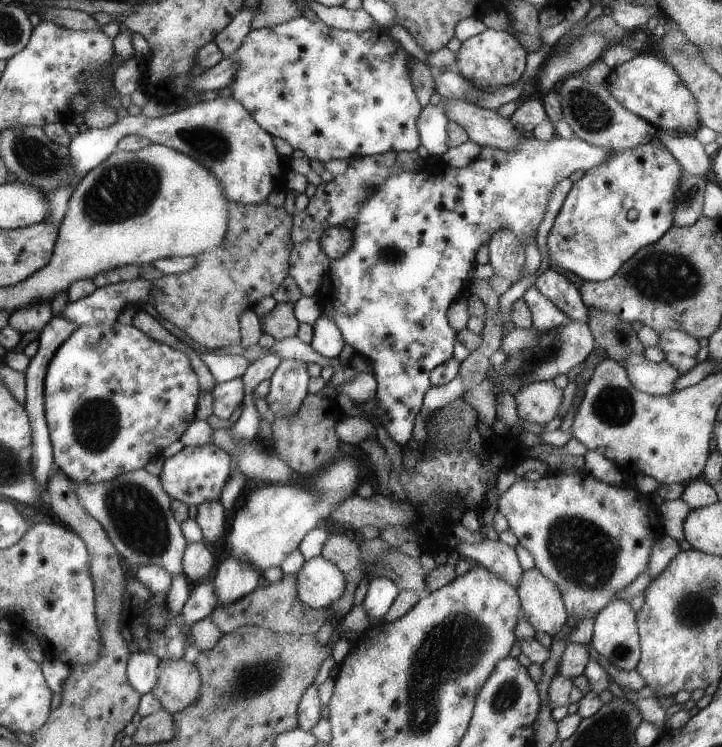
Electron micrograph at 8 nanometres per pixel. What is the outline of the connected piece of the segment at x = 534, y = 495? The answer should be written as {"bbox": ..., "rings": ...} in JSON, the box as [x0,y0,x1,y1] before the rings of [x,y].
{"bbox":[497,470,663,622],"rings":[[[583,470],[577,471],[572,475],[566,475],[565,473],[549,472],[543,478],[539,478],[537,481],[528,481],[527,479],[517,478],[515,482],[500,495],[497,500],[497,508],[507,521],[508,530],[511,534],[517,538],[517,544],[521,545],[524,549],[527,549],[533,557],[534,567],[551,582],[554,582],[561,590],[562,599],[566,607],[566,611],[569,617],[574,617],[574,622],[585,619],[591,619],[601,611],[611,599],[614,598],[620,591],[623,591],[627,586],[634,582],[634,578],[637,575],[646,570],[646,566],[651,554],[652,544],[657,536],[663,534],[663,528],[661,528],[661,517],[657,511],[657,503],[651,501],[647,495],[641,494],[633,487],[625,488],[624,486],[610,486],[603,483],[591,474],[584,472]]]}

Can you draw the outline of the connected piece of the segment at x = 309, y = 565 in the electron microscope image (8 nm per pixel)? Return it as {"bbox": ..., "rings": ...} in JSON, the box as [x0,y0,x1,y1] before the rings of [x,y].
{"bbox":[295,554,346,609],"rings":[[[320,554],[306,560],[295,576],[296,595],[312,609],[327,609],[346,589],[344,574]]]}

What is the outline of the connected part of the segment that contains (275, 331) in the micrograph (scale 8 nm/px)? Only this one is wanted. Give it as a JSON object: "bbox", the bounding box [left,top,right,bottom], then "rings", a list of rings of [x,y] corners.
{"bbox":[258,303,299,342],"rings":[[[275,303],[267,314],[258,319],[262,334],[271,335],[275,342],[296,335],[299,322],[294,317],[291,303]]]}

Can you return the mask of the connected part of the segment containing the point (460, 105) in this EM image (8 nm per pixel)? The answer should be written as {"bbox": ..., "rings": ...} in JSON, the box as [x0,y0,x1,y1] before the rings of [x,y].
{"bbox":[444,99,520,149],"rings":[[[459,99],[445,100],[444,111],[448,120],[459,124],[468,140],[480,147],[510,149],[520,139],[514,124],[498,115],[496,110],[484,109]]]}

